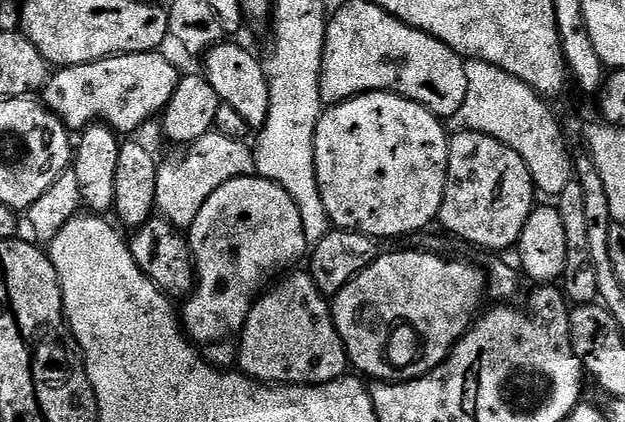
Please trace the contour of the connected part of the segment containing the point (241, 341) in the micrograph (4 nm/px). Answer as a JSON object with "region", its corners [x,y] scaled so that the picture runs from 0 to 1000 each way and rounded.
{"region":[[[494,645],[469,647],[453,654],[408,711],[378,808],[378,865],[421,912],[523,912],[555,891],[554,825],[534,770],[523,697],[506,680]]]}

